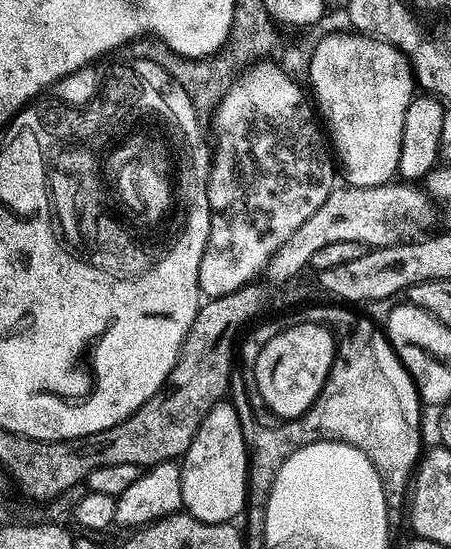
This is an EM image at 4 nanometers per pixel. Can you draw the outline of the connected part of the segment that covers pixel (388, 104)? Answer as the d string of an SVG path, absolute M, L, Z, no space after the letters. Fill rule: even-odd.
M355 32L325 33L324 39L315 43L311 49L312 58L306 78L312 81L311 93L319 117L326 123L326 134L338 159L343 181L349 186L355 186L357 182L389 185L398 174L398 156L402 152L402 124L406 124L406 110L410 108L418 90L409 55L381 38Z

